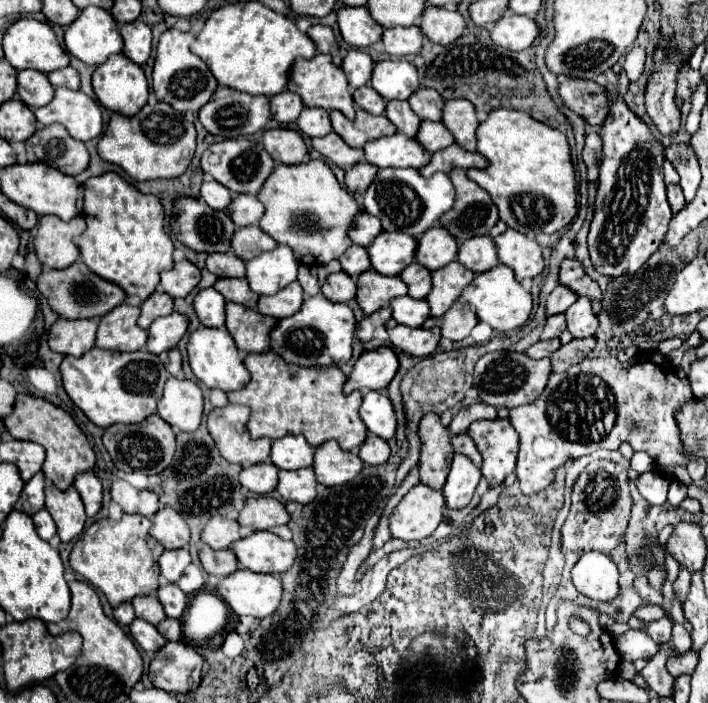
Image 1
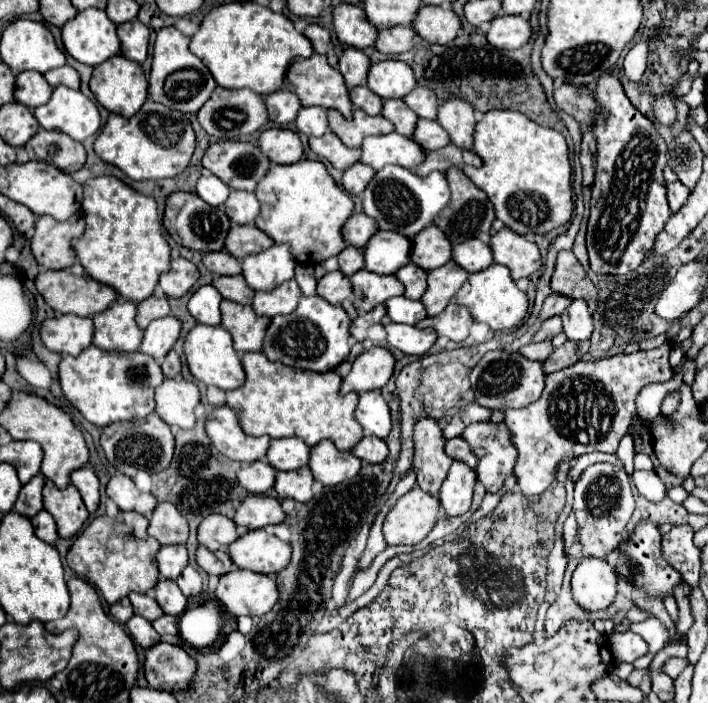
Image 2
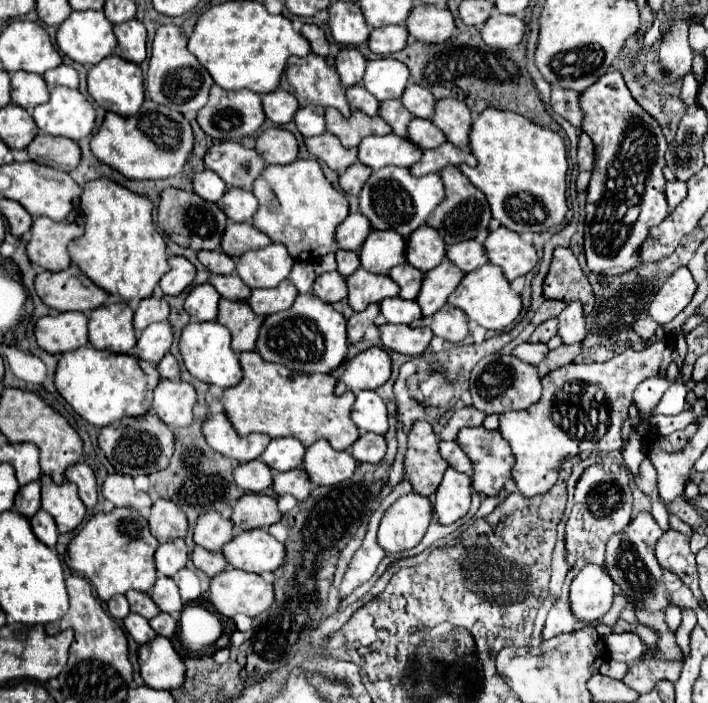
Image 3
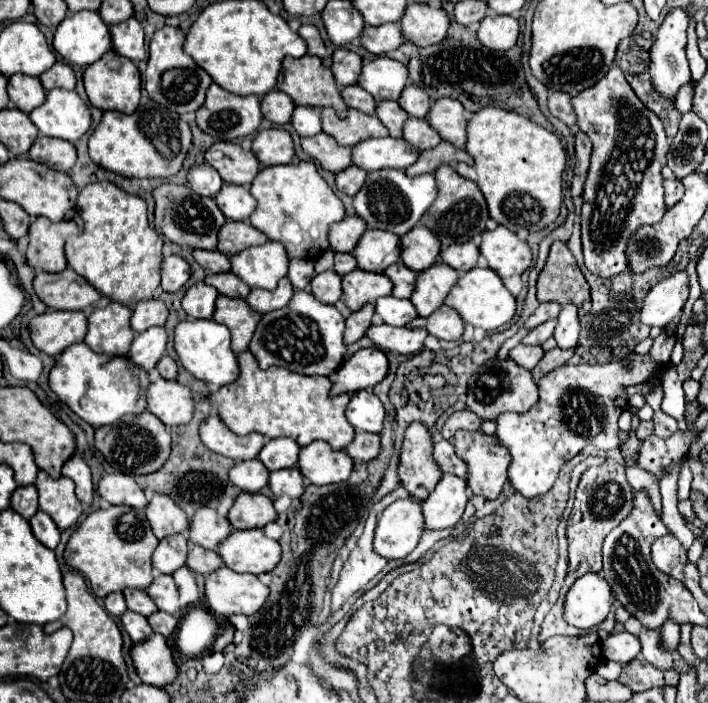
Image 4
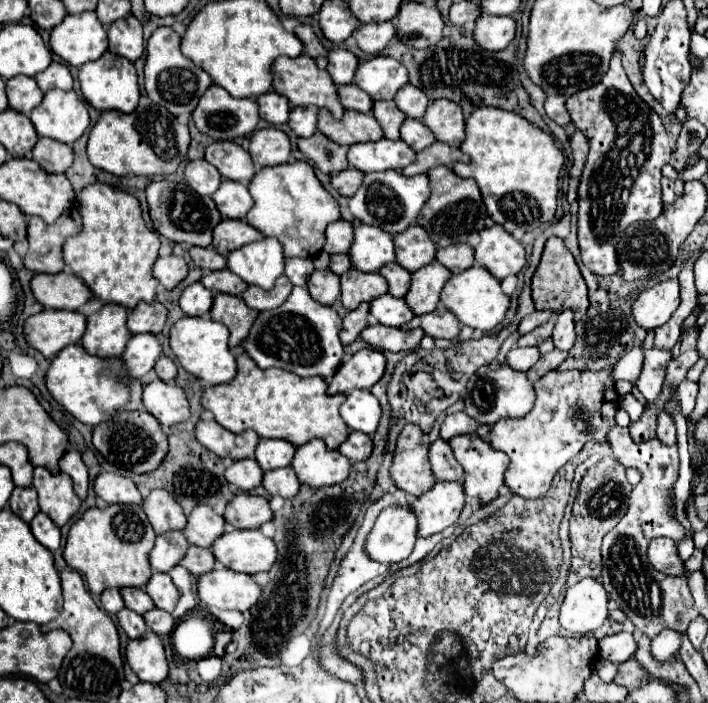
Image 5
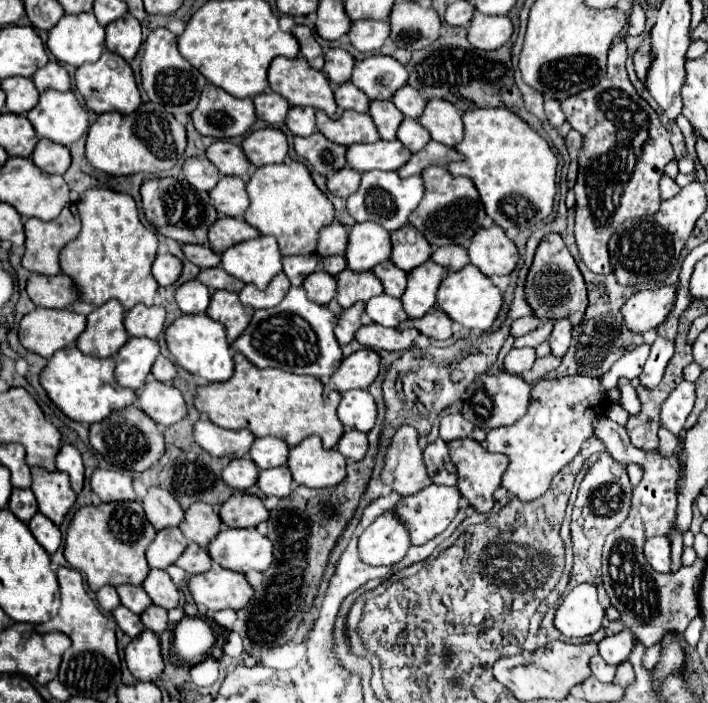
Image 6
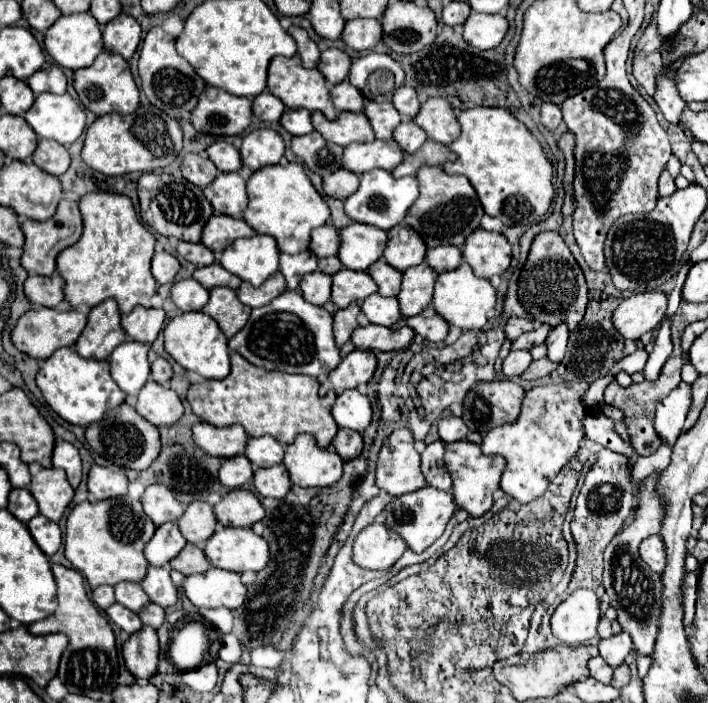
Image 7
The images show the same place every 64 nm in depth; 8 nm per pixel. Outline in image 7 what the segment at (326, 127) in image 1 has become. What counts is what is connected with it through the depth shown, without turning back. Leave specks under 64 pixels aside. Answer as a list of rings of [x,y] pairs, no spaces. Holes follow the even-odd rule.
[[[288,108],[280,122],[292,136],[304,136],[314,130],[312,128],[312,112],[304,112],[304,108],[300,108],[300,110]]]

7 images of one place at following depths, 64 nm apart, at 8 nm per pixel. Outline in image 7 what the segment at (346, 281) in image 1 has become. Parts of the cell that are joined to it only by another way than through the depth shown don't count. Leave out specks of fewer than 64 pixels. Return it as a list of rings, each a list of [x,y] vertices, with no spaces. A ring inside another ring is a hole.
[[[312,272],[308,276],[302,278],[300,282],[300,290],[304,294],[304,298],[316,306],[322,306],[330,300],[330,292],[332,292],[332,278],[324,272]]]

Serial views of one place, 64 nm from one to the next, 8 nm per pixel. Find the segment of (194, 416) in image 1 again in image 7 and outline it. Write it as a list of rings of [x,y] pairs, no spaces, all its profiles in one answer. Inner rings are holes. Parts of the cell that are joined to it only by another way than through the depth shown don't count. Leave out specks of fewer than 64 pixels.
[[[148,380],[138,394],[136,410],[154,426],[172,426],[184,414],[180,396],[172,388],[164,388]]]

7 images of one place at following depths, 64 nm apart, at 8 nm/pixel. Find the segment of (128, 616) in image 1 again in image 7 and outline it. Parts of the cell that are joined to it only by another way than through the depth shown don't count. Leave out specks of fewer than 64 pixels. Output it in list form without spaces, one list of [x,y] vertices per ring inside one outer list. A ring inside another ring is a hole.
[[[98,586],[98,588],[92,592],[92,600],[94,600],[94,604],[96,604],[98,608],[102,608],[102,610],[110,608],[112,602],[116,602],[116,600],[114,600],[114,588],[112,588],[112,586]]]

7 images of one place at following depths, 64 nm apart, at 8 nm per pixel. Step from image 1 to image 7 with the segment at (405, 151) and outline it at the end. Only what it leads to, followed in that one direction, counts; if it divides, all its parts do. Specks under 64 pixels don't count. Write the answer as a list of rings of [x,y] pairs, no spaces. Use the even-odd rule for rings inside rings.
[[[374,140],[368,144],[348,144],[344,148],[342,166],[354,174],[364,174],[374,168],[394,170],[404,160],[404,150],[396,140]]]

